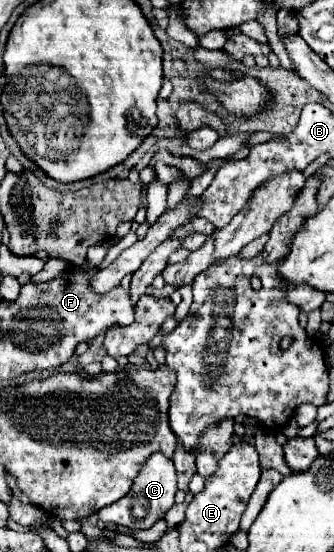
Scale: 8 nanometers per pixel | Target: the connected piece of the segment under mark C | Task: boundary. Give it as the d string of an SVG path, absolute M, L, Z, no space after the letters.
M155 452L141 468L141 472L133 480L133 488L127 496L117 500L115 504L99 510L99 518L103 522L115 522L123 524L131 530L147 530L155 524L157 518L163 518L165 512L175 504L175 492L177 492L177 470L173 468L173 460L165 458L161 452Z

